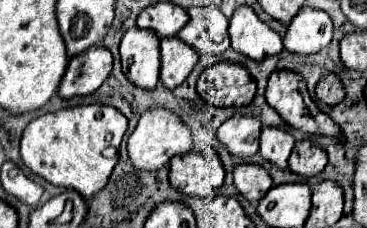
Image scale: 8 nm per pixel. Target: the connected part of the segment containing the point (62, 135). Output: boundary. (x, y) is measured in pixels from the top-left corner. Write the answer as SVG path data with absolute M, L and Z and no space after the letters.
M81 105L81 107L73 107L73 109L61 109L55 113L47 113L43 117L33 119L25 127L23 137L21 137L21 159L23 159L25 167L29 167L35 175L43 177L51 185L75 189L83 199L91 199L107 185L109 175L111 175L113 167L117 165L117 157L107 159L103 155L103 151L107 147L119 147L119 143L125 135L125 129L127 129L125 115L121 111L117 111L115 107L107 107L107 105Z

